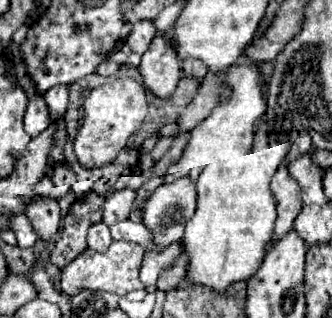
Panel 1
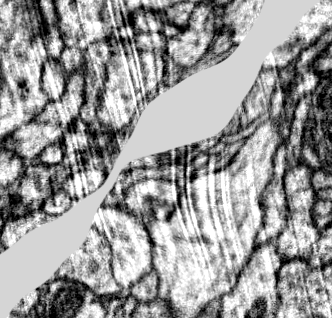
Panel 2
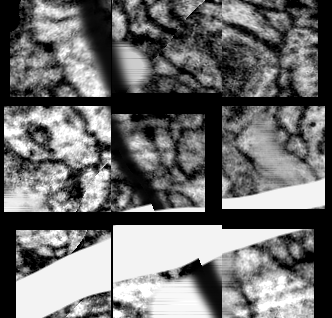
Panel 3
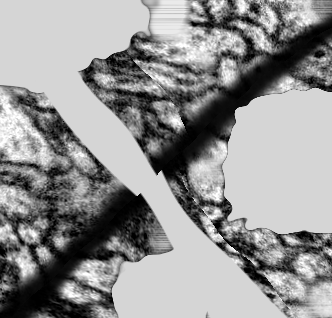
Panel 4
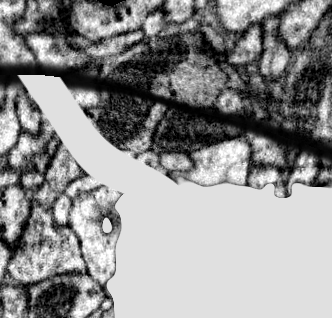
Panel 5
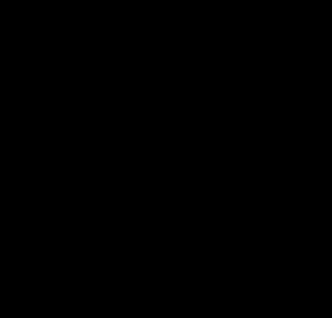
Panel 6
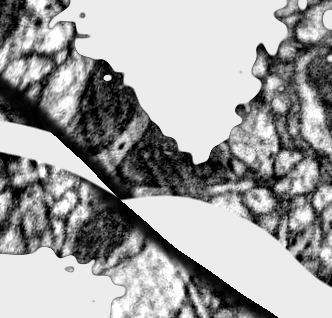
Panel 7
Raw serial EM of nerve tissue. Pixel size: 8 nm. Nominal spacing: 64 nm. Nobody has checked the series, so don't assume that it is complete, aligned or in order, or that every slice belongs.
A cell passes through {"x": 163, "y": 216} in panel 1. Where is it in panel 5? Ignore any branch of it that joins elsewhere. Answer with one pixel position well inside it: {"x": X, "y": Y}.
{"x": 174, "y": 161}

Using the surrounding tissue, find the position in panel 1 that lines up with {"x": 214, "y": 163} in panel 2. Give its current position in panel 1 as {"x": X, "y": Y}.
{"x": 171, "y": 158}

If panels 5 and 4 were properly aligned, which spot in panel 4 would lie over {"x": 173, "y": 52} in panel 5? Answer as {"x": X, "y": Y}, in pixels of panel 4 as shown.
{"x": 57, "y": 206}

